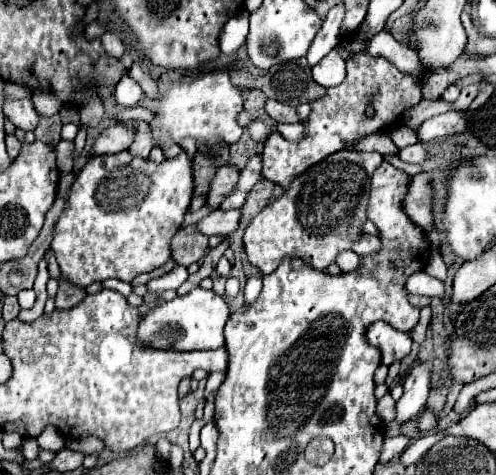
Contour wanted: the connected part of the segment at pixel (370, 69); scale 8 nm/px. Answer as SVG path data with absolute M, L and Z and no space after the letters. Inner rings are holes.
M355 54L347 62L347 76L339 86L327 88L323 98L313 100L311 114L305 120L305 136L299 142L285 140L279 132L271 132L265 140L263 148L263 178L279 184L281 188L289 188L291 182L303 174L309 166L325 160L329 154L339 152L343 148L353 148L361 138L377 134L389 126L395 126L399 116L417 106L421 102L421 82L407 72L401 72L395 64L391 64L383 56ZM373 94L375 114L369 120L361 120L365 114L367 98Z

